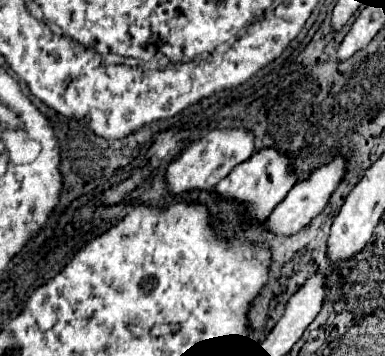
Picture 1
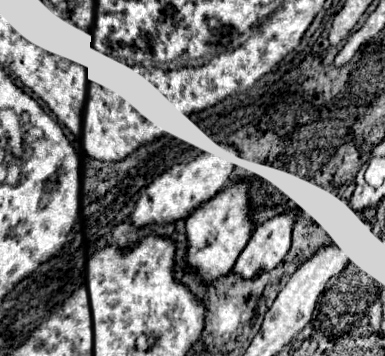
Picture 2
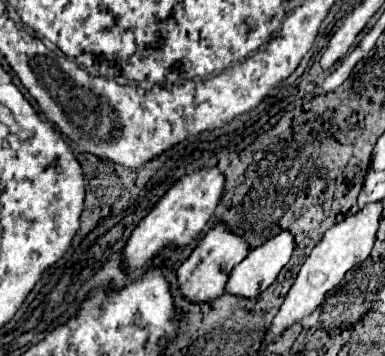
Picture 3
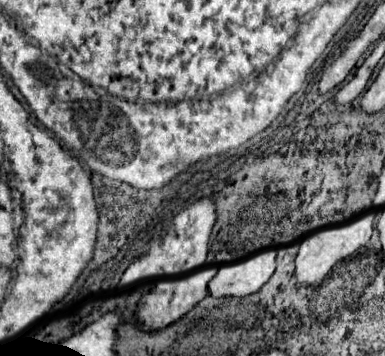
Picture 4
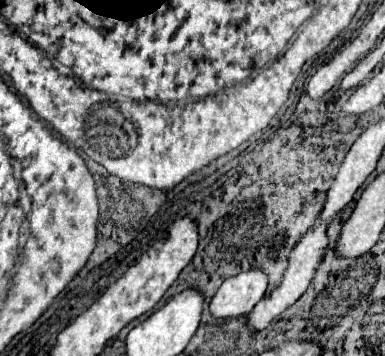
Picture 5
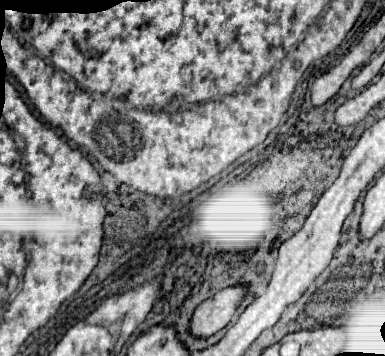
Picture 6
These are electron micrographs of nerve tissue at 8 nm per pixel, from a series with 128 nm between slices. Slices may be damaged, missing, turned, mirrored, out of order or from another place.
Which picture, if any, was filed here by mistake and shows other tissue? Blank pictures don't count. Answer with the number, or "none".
none

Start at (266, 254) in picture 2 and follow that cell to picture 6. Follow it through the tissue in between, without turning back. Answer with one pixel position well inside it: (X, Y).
(214, 315)

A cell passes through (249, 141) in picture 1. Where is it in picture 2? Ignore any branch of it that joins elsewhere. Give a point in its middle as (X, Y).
(183, 188)

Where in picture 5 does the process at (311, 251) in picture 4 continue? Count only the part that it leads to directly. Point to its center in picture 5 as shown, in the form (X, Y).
(360, 234)

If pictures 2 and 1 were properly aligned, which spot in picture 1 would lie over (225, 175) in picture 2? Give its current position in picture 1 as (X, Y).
(232, 173)

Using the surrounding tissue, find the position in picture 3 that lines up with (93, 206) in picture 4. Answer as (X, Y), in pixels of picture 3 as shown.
(88, 194)

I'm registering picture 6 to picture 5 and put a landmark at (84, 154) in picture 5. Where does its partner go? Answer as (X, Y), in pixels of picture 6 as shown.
(84, 154)

